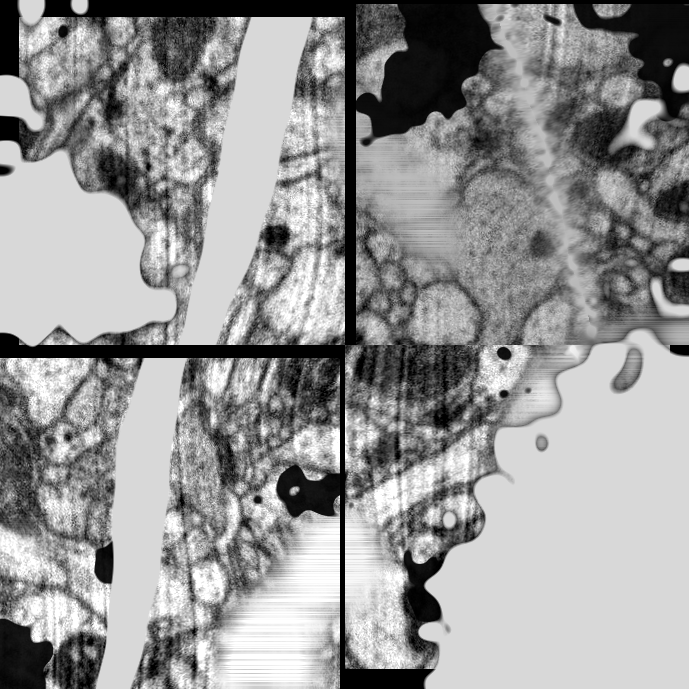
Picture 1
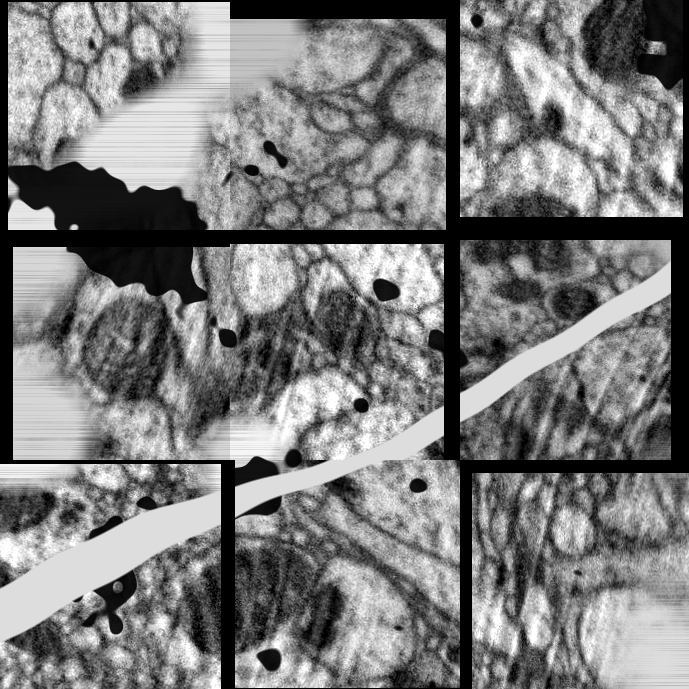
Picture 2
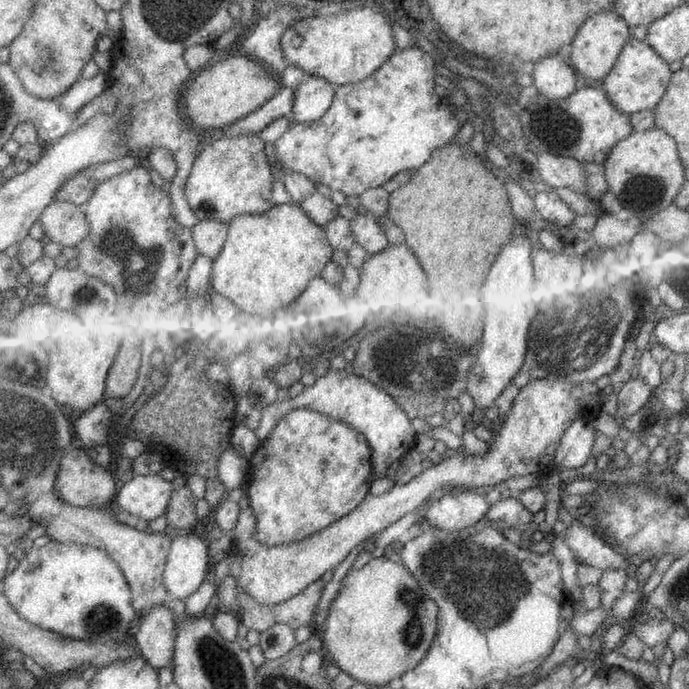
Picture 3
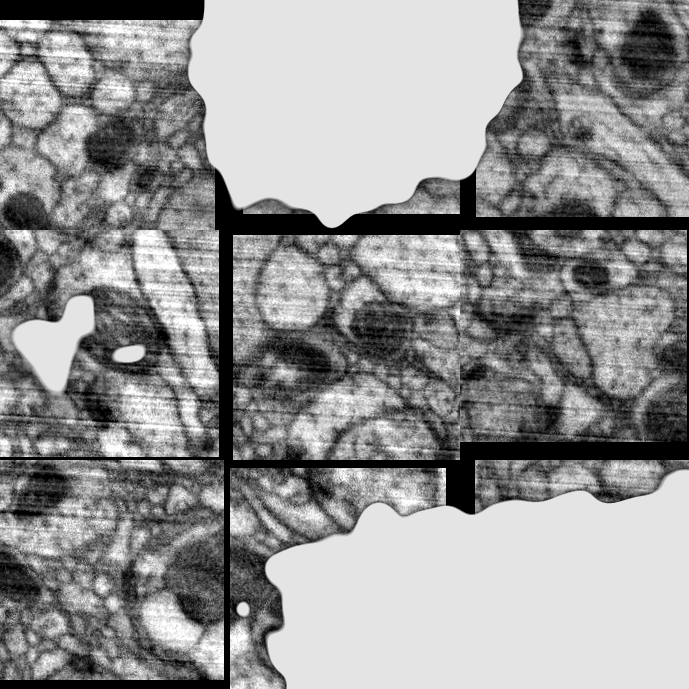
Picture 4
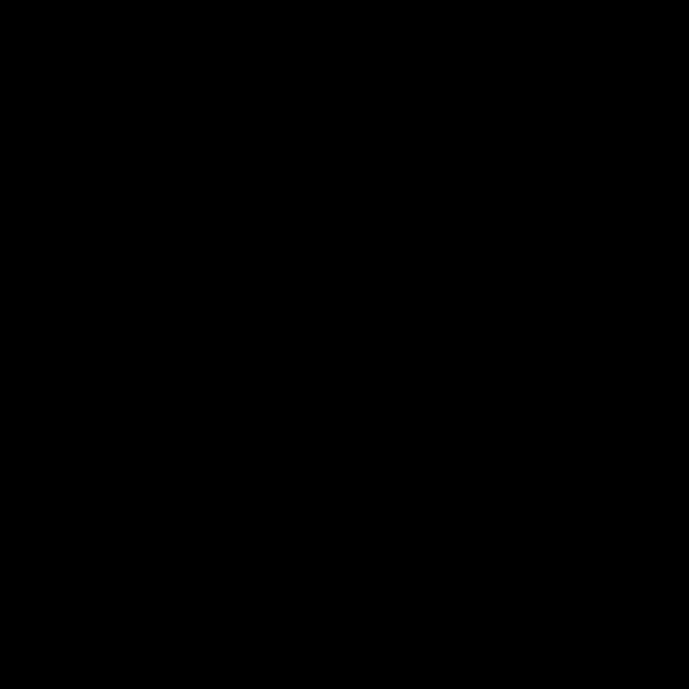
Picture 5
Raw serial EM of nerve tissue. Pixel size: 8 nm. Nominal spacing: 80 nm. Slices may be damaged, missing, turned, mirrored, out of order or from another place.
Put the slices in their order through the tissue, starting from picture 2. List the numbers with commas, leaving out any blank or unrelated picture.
2, 4, 3, 1

